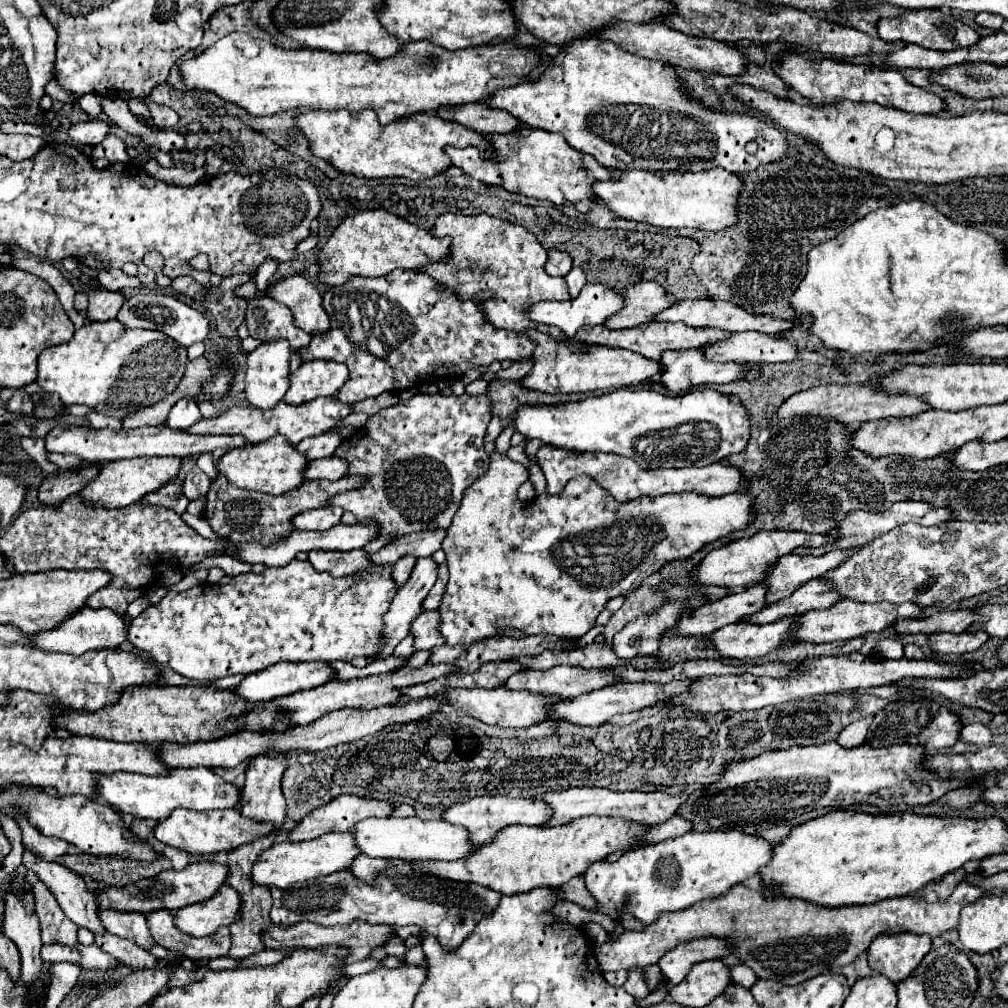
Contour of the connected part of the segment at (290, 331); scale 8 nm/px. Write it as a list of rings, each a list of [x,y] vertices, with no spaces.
[[[271,297],[251,299],[247,305],[245,323],[251,337],[259,341],[271,341],[271,339],[283,337],[283,339],[289,339],[293,351],[309,345],[311,341],[309,333],[295,327],[289,307],[283,303],[277,303]]]

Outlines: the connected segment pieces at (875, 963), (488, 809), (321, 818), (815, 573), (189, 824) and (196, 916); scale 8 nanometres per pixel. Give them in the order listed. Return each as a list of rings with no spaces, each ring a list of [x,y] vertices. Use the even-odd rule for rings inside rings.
[[[917,933],[879,935],[867,949],[869,967],[893,983],[899,983],[911,975],[921,959],[931,951],[931,939]]]
[[[487,795],[487,797],[473,797],[467,803],[455,803],[455,805],[451,805],[443,813],[441,819],[447,821],[447,823],[465,827],[469,831],[471,843],[481,845],[481,843],[491,841],[491,837],[499,829],[507,827],[507,825],[517,825],[517,823],[523,823],[523,825],[541,825],[543,821],[547,821],[549,815],[551,815],[551,811],[539,799],[511,799],[511,797],[501,797],[501,795],[497,795],[497,797],[489,797]]]
[[[339,795],[327,805],[305,815],[287,835],[287,841],[315,839],[323,833],[351,831],[357,821],[367,817],[389,817],[393,805],[377,799],[361,799],[357,795]]]
[[[829,551],[821,557],[813,557],[813,555],[783,555],[779,557],[779,561],[775,565],[771,565],[771,569],[767,569],[767,577],[761,581],[767,587],[767,595],[765,601],[767,605],[791,595],[799,585],[821,577],[827,569],[833,569],[835,565],[839,565],[839,561],[845,561],[853,551]]]
[[[175,809],[167,819],[157,823],[157,827],[153,829],[153,835],[161,843],[183,849],[187,853],[219,853],[219,851],[229,851],[243,843],[255,841],[257,837],[267,835],[271,829],[273,827],[267,823],[255,823],[243,817],[237,809],[217,809],[217,811],[203,811],[203,813]]]
[[[221,885],[213,897],[175,911],[173,921],[181,933],[203,937],[215,933],[217,927],[235,921],[239,915],[239,905],[241,901],[237,891],[229,885]]]

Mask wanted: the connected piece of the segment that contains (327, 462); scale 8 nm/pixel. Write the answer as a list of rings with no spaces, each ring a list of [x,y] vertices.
[[[329,457],[329,459],[315,459],[307,461],[307,467],[303,469],[305,479],[341,479],[347,471],[347,463],[339,457]]]

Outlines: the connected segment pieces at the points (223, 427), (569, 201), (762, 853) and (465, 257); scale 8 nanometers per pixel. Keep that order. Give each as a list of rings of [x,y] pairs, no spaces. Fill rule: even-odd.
[[[319,397],[309,403],[301,403],[301,405],[289,405],[285,401],[279,401],[273,409],[231,407],[227,411],[219,413],[217,417],[211,417],[211,419],[201,417],[197,421],[197,433],[199,435],[241,435],[249,443],[259,443],[259,441],[265,441],[265,439],[273,437],[275,433],[279,433],[279,435],[287,437],[287,441],[291,441],[291,445],[297,445],[305,437],[315,437],[315,435],[321,435],[321,433],[333,429],[339,419],[343,419],[351,413],[349,409],[351,409],[351,405],[345,405],[333,397]]]
[[[519,125],[519,129],[505,135],[487,135],[487,141],[495,159],[483,159],[481,151],[473,145],[465,149],[445,147],[445,153],[455,167],[485,185],[499,185],[511,193],[521,193],[535,199],[551,199],[555,205],[575,205],[583,213],[589,211],[593,203],[591,185],[597,179],[605,181],[609,177],[609,169],[601,167],[591,155],[573,149],[559,133]]]
[[[689,831],[681,837],[673,837],[663,843],[641,845],[639,849],[635,847],[623,853],[615,863],[609,863],[605,859],[595,861],[583,873],[587,891],[595,899],[595,909],[591,911],[605,913],[615,921],[619,921],[621,913],[629,913],[635,919],[639,919],[643,925],[651,925],[665,911],[679,911],[693,905],[695,901],[707,897],[719,897],[725,891],[729,891],[731,885],[741,883],[747,877],[753,877],[757,869],[771,859],[771,847],[773,847],[771,843],[763,839],[755,839],[753,835],[745,835],[741,831],[707,831],[707,833]]]
[[[455,213],[439,215],[433,233],[437,237],[451,237],[449,257],[447,261],[435,261],[417,269],[419,273],[433,277],[439,287],[451,289],[455,297],[459,297],[459,301],[473,299],[479,291],[491,291],[491,297],[479,301],[479,307],[483,309],[483,317],[487,319],[487,323],[491,323],[495,329],[521,333],[525,329],[539,327],[539,331],[543,333],[563,337],[559,329],[551,329],[551,325],[535,325],[533,321],[527,321],[527,317],[523,317],[523,309],[529,309],[539,301],[569,299],[565,279],[545,273],[547,251],[541,247],[533,233],[497,217]]]

